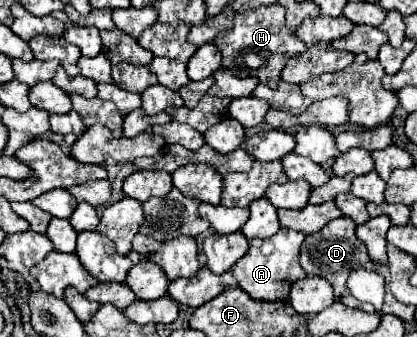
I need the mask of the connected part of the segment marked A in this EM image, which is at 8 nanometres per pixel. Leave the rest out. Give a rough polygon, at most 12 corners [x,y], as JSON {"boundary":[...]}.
{"boundary":[[282,228],[230,270],[254,300],[286,300],[306,236]]}

